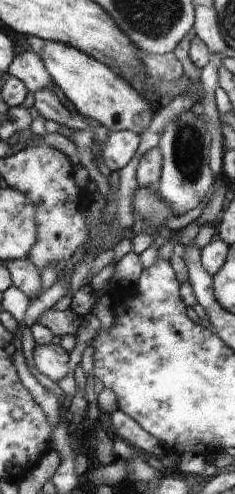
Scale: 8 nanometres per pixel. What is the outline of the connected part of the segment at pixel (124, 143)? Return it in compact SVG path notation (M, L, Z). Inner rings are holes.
M129 130L111 132L102 147L102 159L113 171L121 171L135 157L140 137Z

